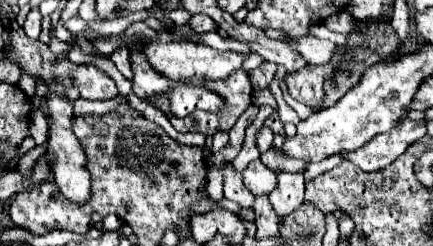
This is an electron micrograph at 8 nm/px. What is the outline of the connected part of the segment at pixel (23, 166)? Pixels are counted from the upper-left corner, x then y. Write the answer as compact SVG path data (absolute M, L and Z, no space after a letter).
M48 139L42 145L36 145L33 149L29 150L19 161L18 167L16 170L30 176L32 174L33 164L35 160L41 156L41 152L46 152L48 147Z

